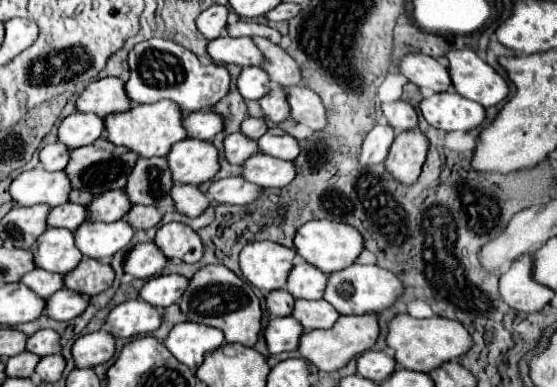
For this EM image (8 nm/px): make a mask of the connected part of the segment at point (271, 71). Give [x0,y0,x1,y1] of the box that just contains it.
[254,37,302,87]

